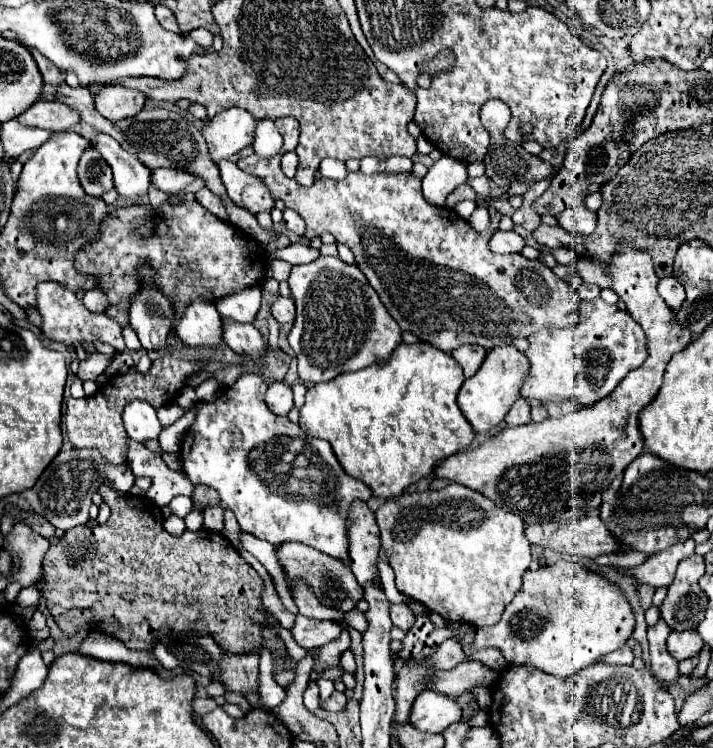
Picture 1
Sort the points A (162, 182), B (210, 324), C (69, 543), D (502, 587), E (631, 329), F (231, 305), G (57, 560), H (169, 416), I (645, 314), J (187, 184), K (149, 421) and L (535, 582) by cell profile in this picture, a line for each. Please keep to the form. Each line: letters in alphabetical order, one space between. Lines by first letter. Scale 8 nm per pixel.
A J
B
C G
D
E
F
H
I
K
L

